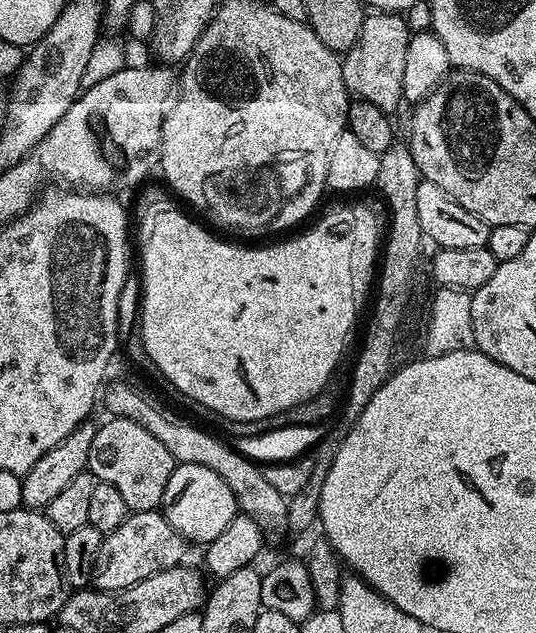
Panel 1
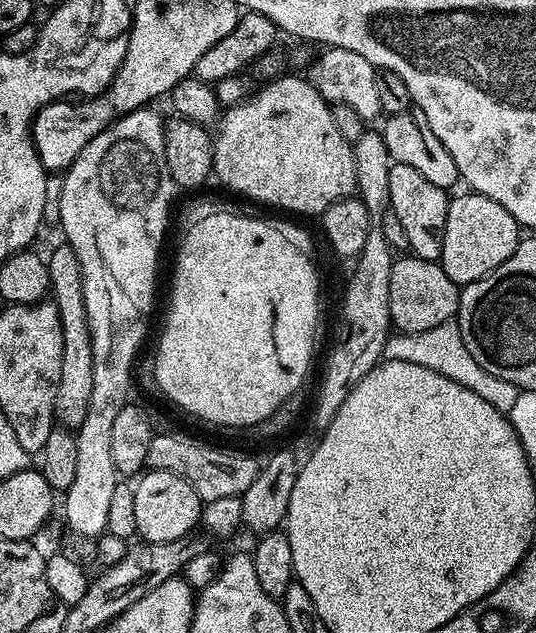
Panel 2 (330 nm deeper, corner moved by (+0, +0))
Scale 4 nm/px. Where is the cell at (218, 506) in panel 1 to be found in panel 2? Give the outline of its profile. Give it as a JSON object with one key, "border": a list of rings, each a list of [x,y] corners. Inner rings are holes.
{"border":[[[166,470],[145,471],[135,481],[133,494],[136,536],[141,541],[149,544],[174,542],[174,538],[189,535],[200,524],[202,511],[200,496],[194,490],[194,486],[190,486],[190,482],[186,482],[178,474],[170,474]]]}

